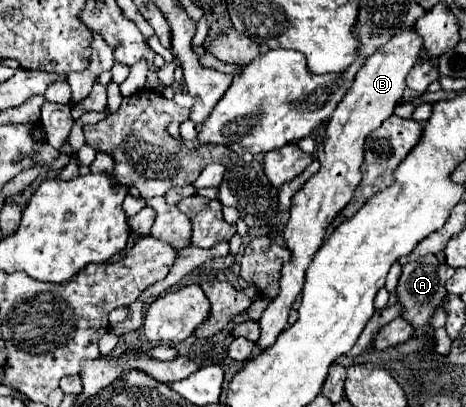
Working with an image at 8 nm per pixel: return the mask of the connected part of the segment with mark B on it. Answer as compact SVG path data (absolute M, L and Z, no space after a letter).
M413 26L401 28L385 46L379 46L359 68L355 80L343 100L337 104L331 122L327 124L325 138L317 148L317 160L321 162L319 172L309 178L301 190L291 198L291 218L283 230L287 248L293 252L293 260L285 264L281 272L281 292L277 298L269 302L265 308L259 324L261 324L261 338L257 340L259 350L267 350L275 344L279 332L287 326L287 314L303 288L305 270L309 268L315 252L323 244L325 232L333 218L343 210L343 206L353 198L355 188L361 182L361 164L365 154L365 138L387 120L395 106L399 104L405 92L405 76L419 60L423 48L421 36L417 36Z

